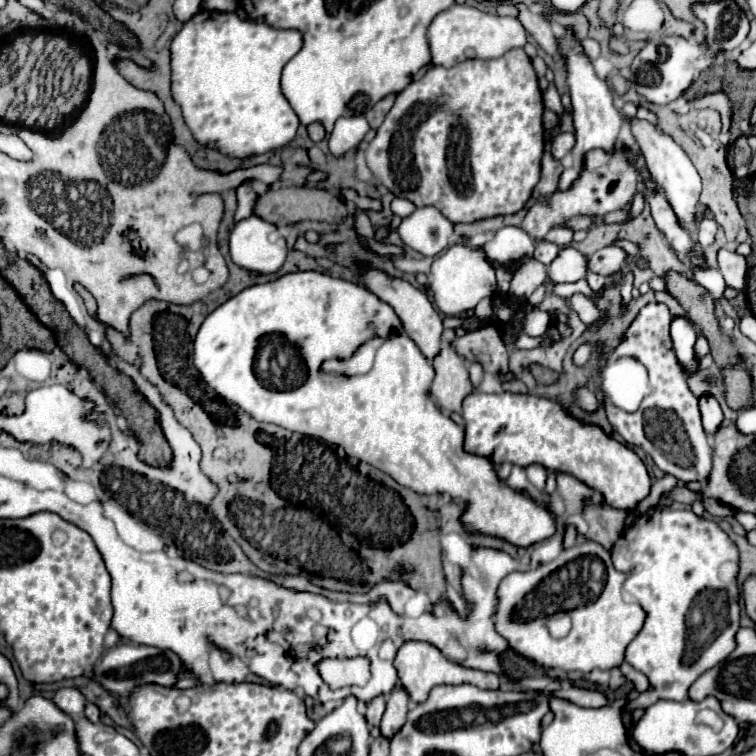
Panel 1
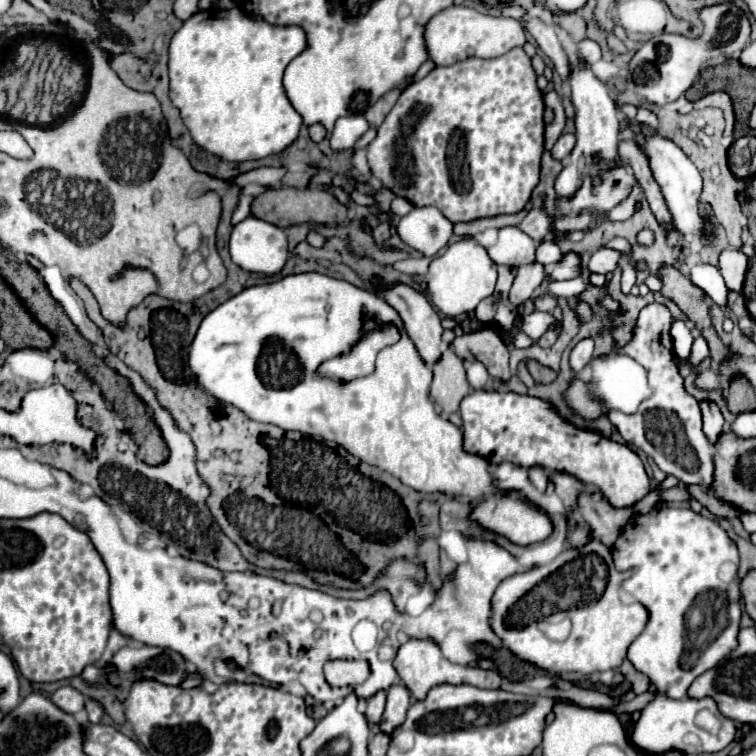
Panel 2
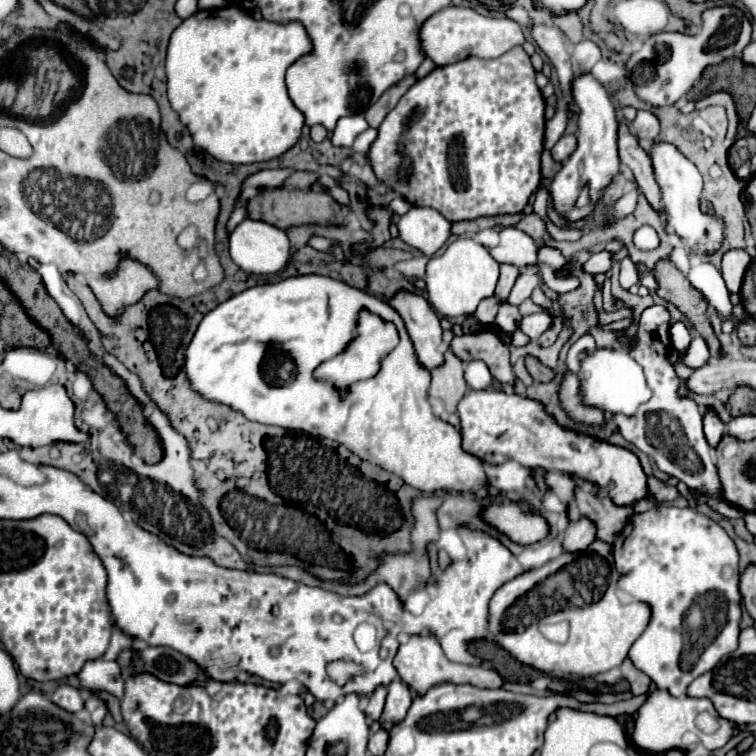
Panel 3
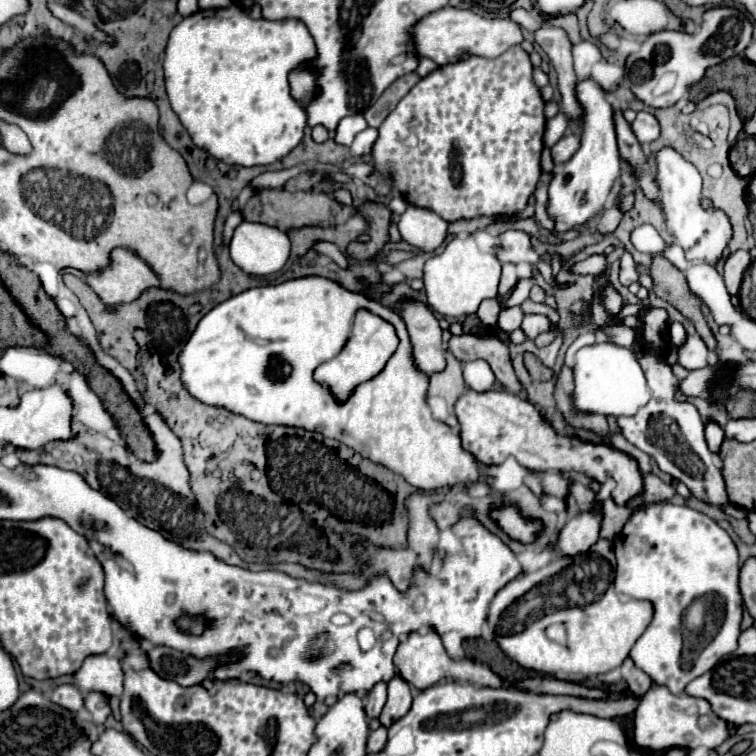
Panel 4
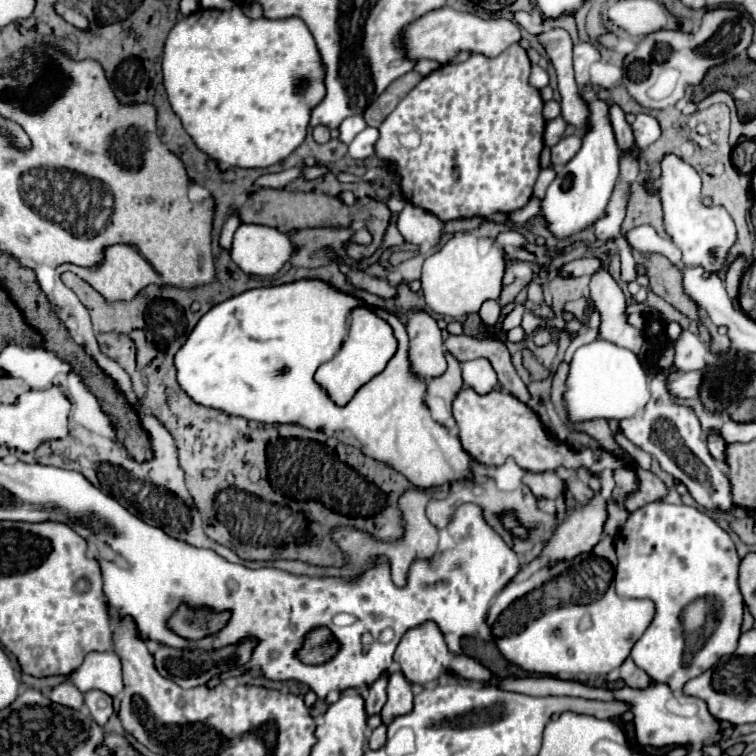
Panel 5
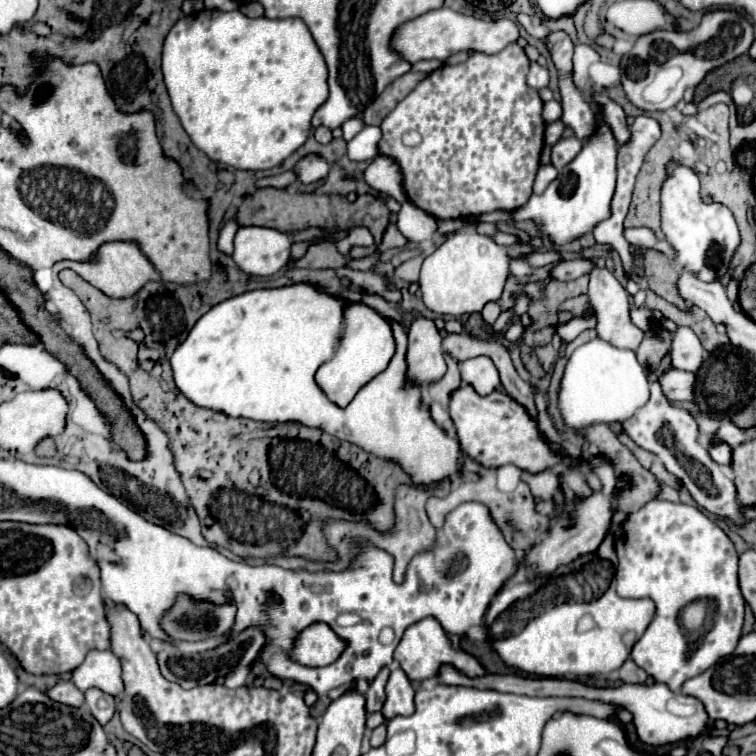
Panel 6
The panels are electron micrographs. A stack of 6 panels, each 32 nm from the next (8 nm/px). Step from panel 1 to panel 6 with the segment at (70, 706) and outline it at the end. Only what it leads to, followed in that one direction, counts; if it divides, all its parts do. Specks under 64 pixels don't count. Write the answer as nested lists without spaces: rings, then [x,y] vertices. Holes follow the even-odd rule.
[[[58,682],[48,690],[48,696],[56,702],[68,704],[68,706],[82,706],[84,702],[84,692],[80,692],[74,682]]]

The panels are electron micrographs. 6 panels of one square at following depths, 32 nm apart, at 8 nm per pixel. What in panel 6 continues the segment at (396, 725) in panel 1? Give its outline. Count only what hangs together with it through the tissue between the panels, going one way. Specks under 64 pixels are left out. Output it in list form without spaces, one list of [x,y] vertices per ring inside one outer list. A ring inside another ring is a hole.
[[[394,668],[386,682],[386,702],[382,714],[386,720],[394,716],[410,716],[414,712],[414,688],[402,668]]]

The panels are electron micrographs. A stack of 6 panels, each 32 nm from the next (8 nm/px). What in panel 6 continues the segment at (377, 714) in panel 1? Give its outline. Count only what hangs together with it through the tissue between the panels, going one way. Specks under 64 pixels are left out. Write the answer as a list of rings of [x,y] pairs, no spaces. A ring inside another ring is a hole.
[[[384,666],[380,670],[380,674],[370,682],[370,688],[366,690],[366,710],[372,714],[372,712],[380,712],[382,706],[384,706],[384,700],[386,700],[386,694],[384,694],[384,686],[386,686],[386,680],[390,676],[390,668]]]

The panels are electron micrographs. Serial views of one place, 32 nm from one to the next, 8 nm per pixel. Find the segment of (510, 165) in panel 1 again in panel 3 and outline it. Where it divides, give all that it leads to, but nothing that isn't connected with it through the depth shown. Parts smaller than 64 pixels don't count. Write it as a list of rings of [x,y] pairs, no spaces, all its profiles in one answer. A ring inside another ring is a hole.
[[[514,46],[494,60],[470,56],[432,70],[400,98],[396,108],[380,124],[378,138],[368,152],[376,176],[412,206],[434,208],[448,222],[520,214],[542,180],[540,154],[546,102],[534,76],[536,72],[530,64],[530,56],[522,46]]]

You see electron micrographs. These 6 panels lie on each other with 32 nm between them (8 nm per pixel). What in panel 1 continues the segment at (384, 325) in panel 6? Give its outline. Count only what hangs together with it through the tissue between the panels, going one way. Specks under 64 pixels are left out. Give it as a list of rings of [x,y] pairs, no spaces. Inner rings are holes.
[[[372,336],[370,340],[366,340],[350,358],[346,360],[326,360],[322,364],[322,372],[328,374],[338,374],[338,376],[360,376],[360,374],[368,374],[372,370],[374,364],[374,356],[378,352],[378,348],[386,342],[386,338],[382,336]]]

